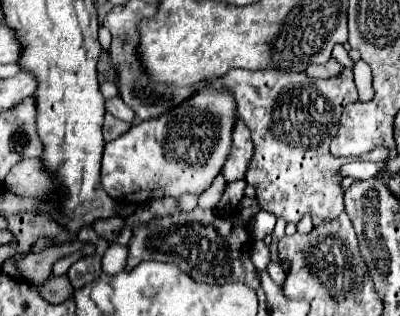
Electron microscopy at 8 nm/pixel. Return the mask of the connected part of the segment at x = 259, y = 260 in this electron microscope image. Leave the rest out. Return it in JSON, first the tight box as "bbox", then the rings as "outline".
{"bbox":[251,241,269,271],"outline":[[[255,241],[253,249],[251,249],[251,259],[259,271],[265,271],[265,267],[269,263],[269,247],[263,241]]]}

